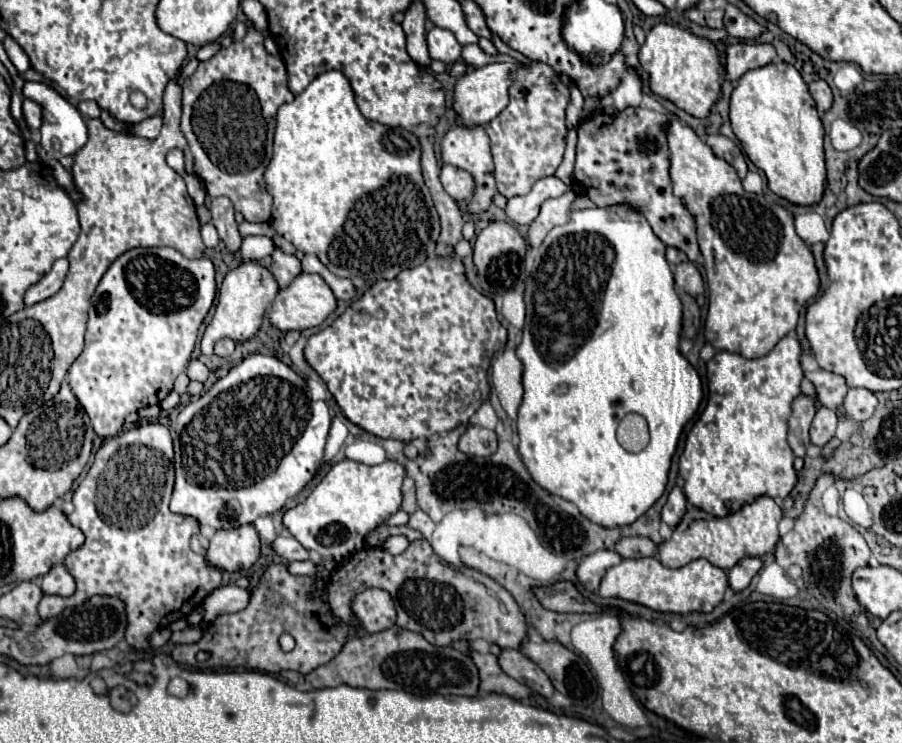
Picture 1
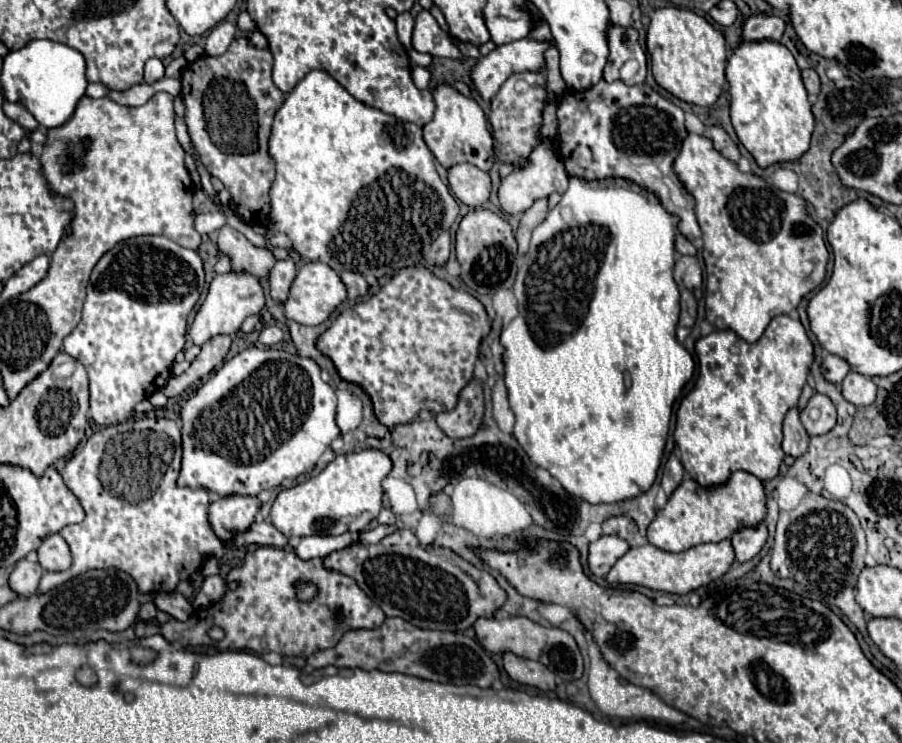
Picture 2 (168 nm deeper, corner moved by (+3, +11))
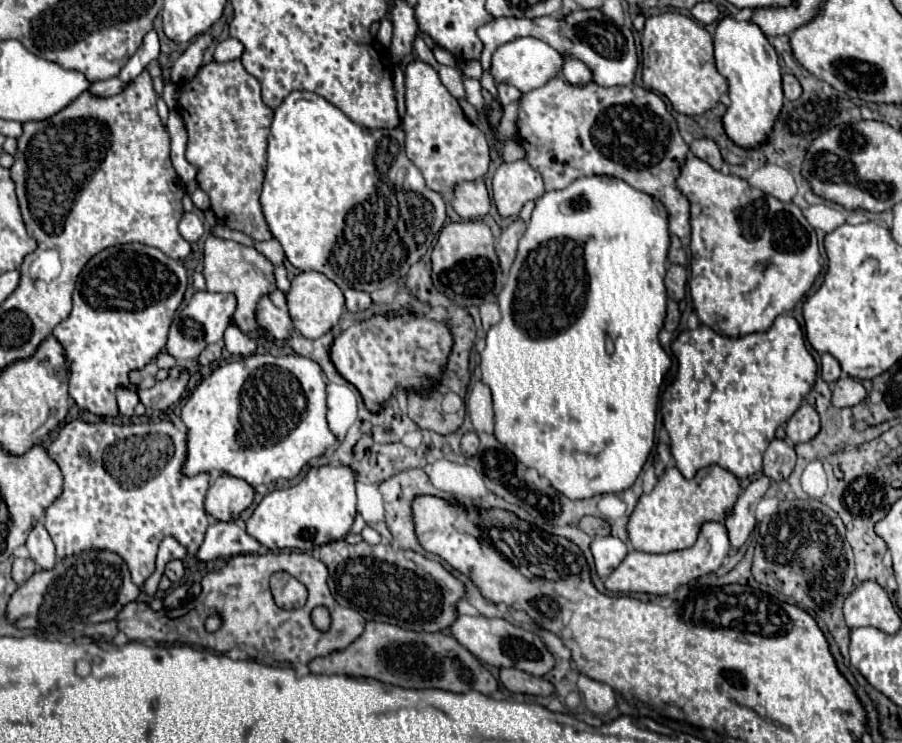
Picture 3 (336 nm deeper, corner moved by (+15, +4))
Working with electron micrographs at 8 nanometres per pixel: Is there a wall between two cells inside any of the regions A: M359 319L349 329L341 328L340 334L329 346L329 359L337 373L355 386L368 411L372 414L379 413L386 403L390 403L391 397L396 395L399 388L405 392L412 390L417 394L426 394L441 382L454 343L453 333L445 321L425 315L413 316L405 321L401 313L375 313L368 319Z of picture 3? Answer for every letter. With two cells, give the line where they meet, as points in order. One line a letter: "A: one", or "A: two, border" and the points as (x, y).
A: one

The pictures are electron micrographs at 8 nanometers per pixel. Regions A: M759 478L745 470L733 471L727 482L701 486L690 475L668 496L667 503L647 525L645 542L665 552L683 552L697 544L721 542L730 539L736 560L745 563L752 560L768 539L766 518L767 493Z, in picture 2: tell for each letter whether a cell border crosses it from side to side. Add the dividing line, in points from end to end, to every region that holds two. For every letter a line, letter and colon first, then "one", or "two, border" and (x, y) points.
A: two, border (764, 521), (761, 520), (756, 525), (741, 526), (730, 536), (730, 539)

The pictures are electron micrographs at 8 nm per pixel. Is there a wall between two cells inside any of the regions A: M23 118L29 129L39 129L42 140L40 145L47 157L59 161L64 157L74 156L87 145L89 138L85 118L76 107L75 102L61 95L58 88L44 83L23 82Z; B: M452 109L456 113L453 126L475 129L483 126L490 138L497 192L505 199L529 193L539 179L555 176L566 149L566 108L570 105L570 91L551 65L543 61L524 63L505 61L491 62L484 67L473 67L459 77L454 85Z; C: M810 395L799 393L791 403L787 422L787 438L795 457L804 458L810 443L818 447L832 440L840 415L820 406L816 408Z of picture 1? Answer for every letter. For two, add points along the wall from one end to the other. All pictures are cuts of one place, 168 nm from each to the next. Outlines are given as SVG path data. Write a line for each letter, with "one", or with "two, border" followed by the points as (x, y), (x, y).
A: two, border (23, 98), (32, 98), (41, 106), (42, 114), (39, 128)
B: two, border (517, 63), (508, 82), (507, 105), (495, 117), (482, 125)
C: two, border (817, 408), (808, 430), (811, 442)

